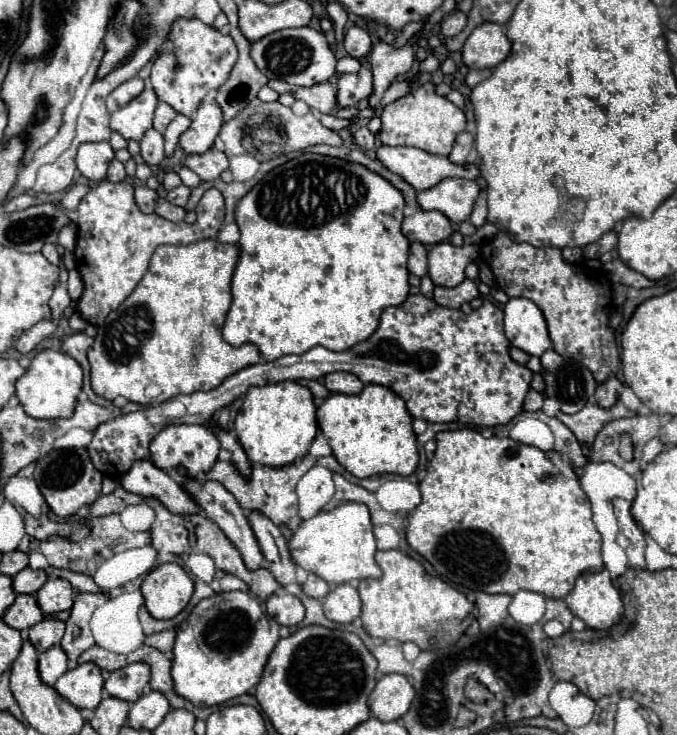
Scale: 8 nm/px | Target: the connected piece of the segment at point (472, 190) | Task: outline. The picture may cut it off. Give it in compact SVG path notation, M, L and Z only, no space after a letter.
M445 178L433 188L417 192L417 204L421 210L439 210L453 224L459 224L469 218L479 190L475 180Z

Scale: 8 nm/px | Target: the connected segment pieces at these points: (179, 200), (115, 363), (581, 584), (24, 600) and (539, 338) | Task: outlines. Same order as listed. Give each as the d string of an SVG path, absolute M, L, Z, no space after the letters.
M181 184L181 186L177 186L175 190L171 190L171 192L167 194L167 200L169 200L171 204L175 204L175 206L185 206L187 200L189 200L189 194L191 194L191 188L187 188L185 184Z
M211 238L187 246L159 246L139 286L97 328L95 342L87 352L93 392L107 400L123 396L141 406L155 406L179 394L213 390L237 370L259 364L261 354L253 344L235 348L221 336L221 328L231 306L231 276L237 266L237 258L237 246L225 246Z
M607 570L581 574L565 602L573 616L581 618L591 630L609 630L625 622L621 596Z
M17 594L15 602L3 614L3 622L15 630L27 630L43 620L43 612L31 594Z
M511 298L505 304L505 336L511 346L541 356L551 348L549 332L541 310L527 298Z

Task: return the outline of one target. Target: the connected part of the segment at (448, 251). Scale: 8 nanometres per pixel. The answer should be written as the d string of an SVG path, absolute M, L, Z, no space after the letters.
M439 242L429 250L429 278L435 286L453 288L465 280L465 266L477 260L475 246L453 246L451 242Z

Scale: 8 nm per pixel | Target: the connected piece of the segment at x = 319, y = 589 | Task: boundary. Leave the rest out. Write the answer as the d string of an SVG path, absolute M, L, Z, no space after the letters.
M309 574L307 580L305 580L305 584L301 588L311 598L325 598L327 592L329 592L329 584L323 578L319 578L317 574Z

